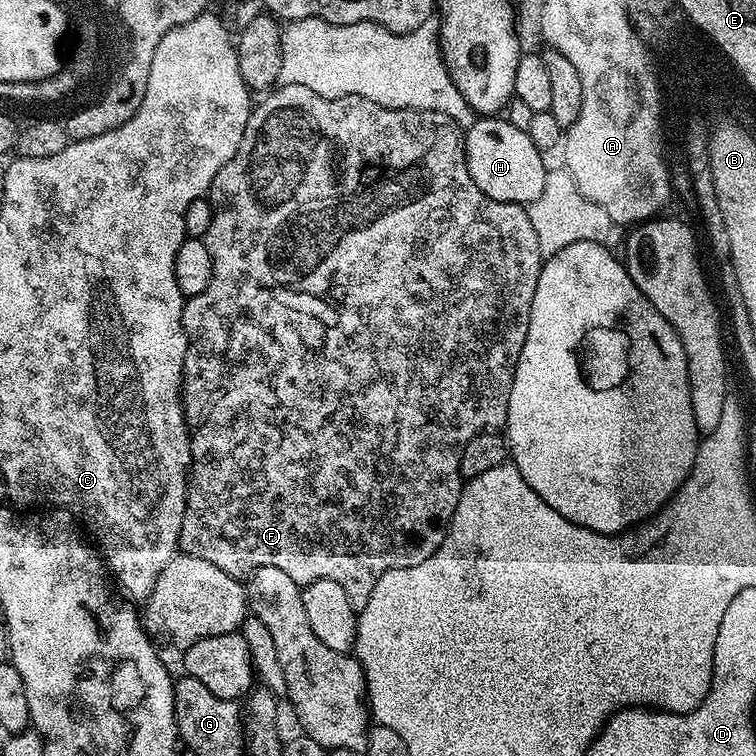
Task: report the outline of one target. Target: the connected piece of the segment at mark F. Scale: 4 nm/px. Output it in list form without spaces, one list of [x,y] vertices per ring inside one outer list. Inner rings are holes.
[[[280,84],[261,100],[264,101],[261,104],[259,101],[248,115],[246,130],[238,142],[234,158],[230,158],[230,162],[226,162],[222,170],[218,170],[212,187],[208,189],[207,199],[212,201],[212,217],[210,228],[202,239],[206,250],[210,250],[212,277],[202,294],[185,299],[182,310],[182,326],[188,336],[188,349],[184,359],[184,383],[180,386],[180,395],[184,401],[184,421],[188,424],[192,466],[188,469],[188,497],[178,548],[183,555],[206,558],[206,562],[214,562],[218,570],[226,570],[226,574],[237,578],[247,578],[262,566],[278,566],[301,586],[322,578],[330,578],[348,589],[353,608],[359,610],[366,606],[366,602],[370,602],[370,594],[378,578],[382,578],[386,570],[418,566],[418,562],[426,562],[426,558],[430,558],[430,554],[434,554],[438,546],[442,546],[444,536],[448,532],[448,524],[460,501],[462,477],[459,464],[466,444],[485,430],[496,430],[507,425],[512,375],[516,369],[516,359],[520,357],[520,351],[526,342],[530,306],[542,257],[538,250],[538,237],[534,234],[534,226],[530,226],[527,207],[523,204],[498,202],[478,190],[466,166],[464,136],[461,129],[457,128],[450,118],[446,118],[446,114],[413,108],[387,108],[361,96],[323,96],[297,84]]]

